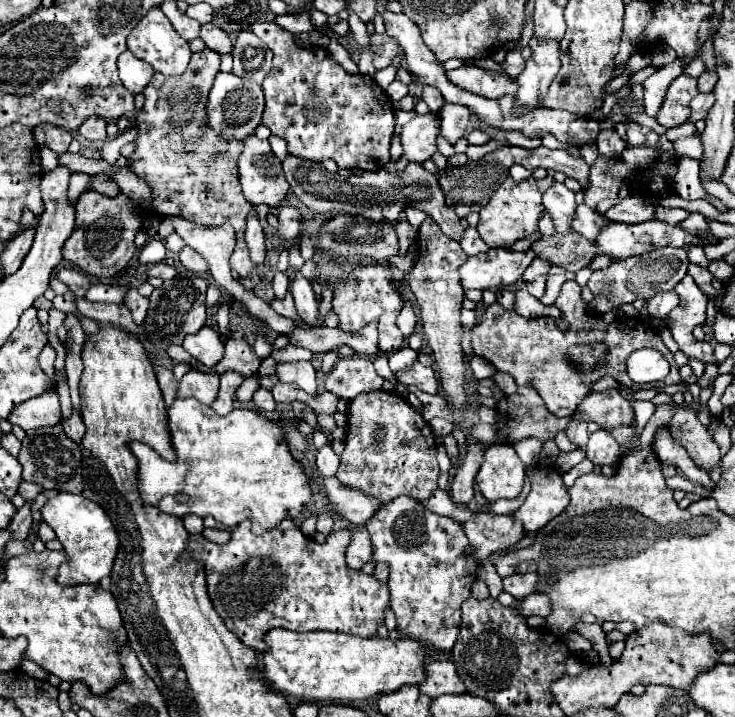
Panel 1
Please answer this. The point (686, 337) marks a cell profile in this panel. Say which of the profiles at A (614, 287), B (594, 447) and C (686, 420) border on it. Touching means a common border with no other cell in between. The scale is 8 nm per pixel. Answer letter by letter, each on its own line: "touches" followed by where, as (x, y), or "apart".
A: touches (678, 281)
B: apart
C: apart

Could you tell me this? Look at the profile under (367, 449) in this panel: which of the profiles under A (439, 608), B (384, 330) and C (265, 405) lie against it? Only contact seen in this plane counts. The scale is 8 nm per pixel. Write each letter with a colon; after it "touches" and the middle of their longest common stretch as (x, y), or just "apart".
A: touches (401, 496)
B: apart
C: apart

